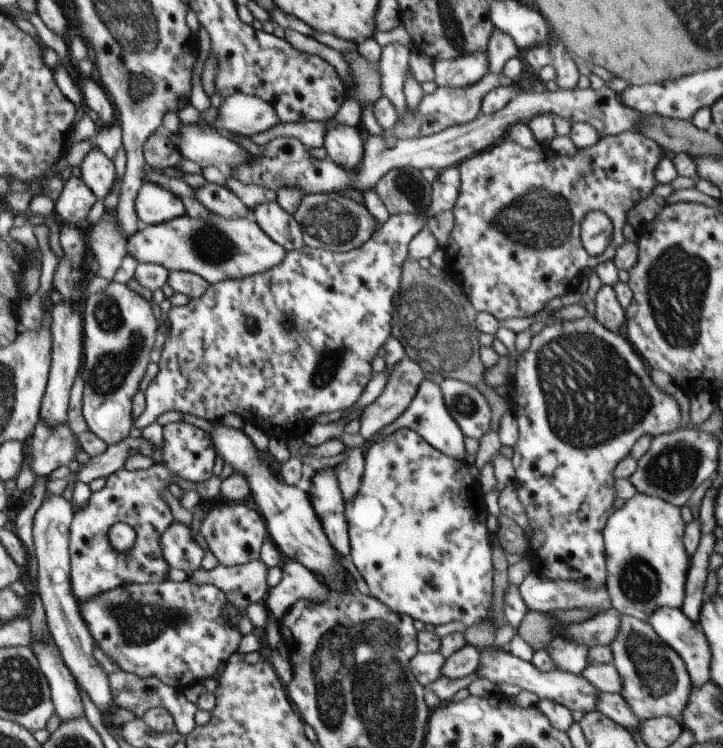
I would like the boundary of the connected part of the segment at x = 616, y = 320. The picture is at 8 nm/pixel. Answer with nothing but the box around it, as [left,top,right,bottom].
[594,285,627,333]

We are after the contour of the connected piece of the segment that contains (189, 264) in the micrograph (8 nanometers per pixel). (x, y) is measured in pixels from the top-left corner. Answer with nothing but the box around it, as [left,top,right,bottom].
[126,214,286,284]

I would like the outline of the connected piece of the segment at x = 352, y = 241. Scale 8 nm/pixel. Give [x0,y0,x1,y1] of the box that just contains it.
[293,192,376,252]

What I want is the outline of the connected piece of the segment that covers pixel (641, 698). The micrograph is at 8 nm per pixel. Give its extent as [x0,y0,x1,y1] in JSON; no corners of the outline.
[609,615,691,724]

